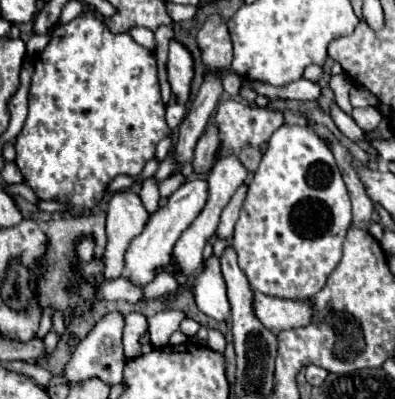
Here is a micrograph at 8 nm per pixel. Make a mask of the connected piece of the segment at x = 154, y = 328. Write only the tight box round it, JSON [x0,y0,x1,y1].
[147,308,185,348]

